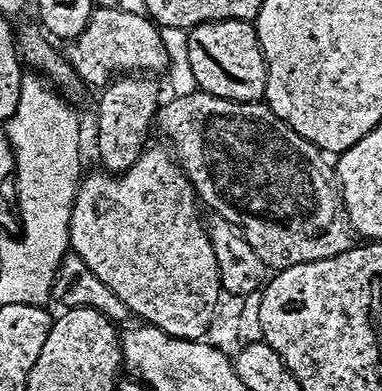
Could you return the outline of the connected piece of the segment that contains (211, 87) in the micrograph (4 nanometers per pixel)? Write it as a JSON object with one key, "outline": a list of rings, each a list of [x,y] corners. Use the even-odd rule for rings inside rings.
{"outline":[[[220,19],[214,23],[201,23],[188,34],[188,59],[200,90],[240,103],[264,100],[267,85],[265,54],[261,51],[257,29],[252,22]]]}

